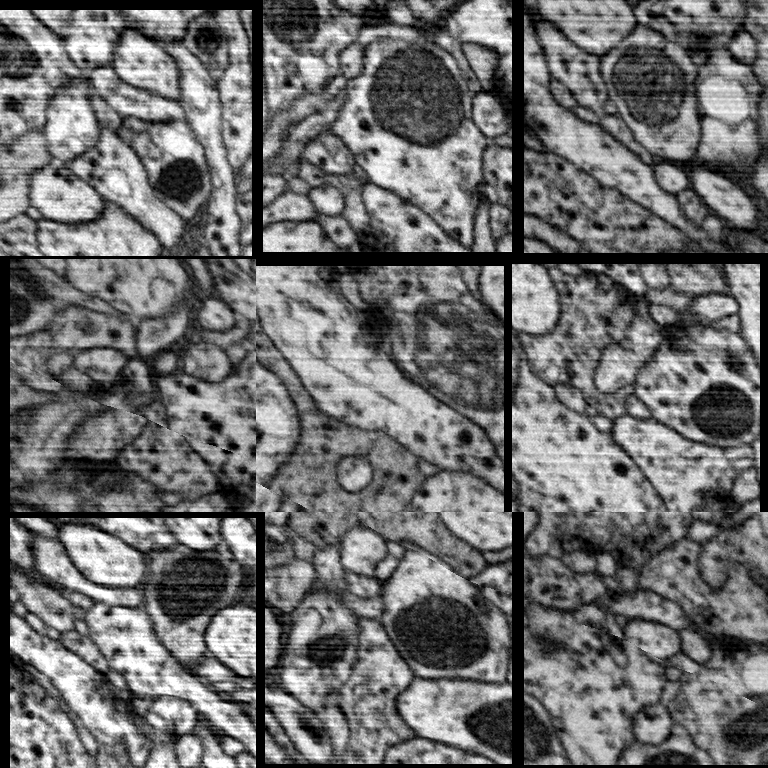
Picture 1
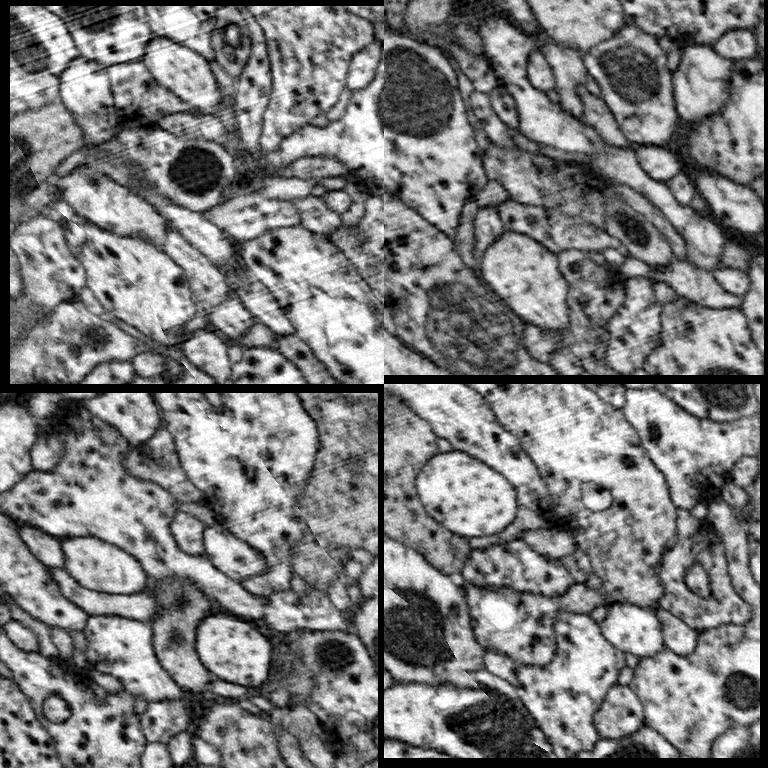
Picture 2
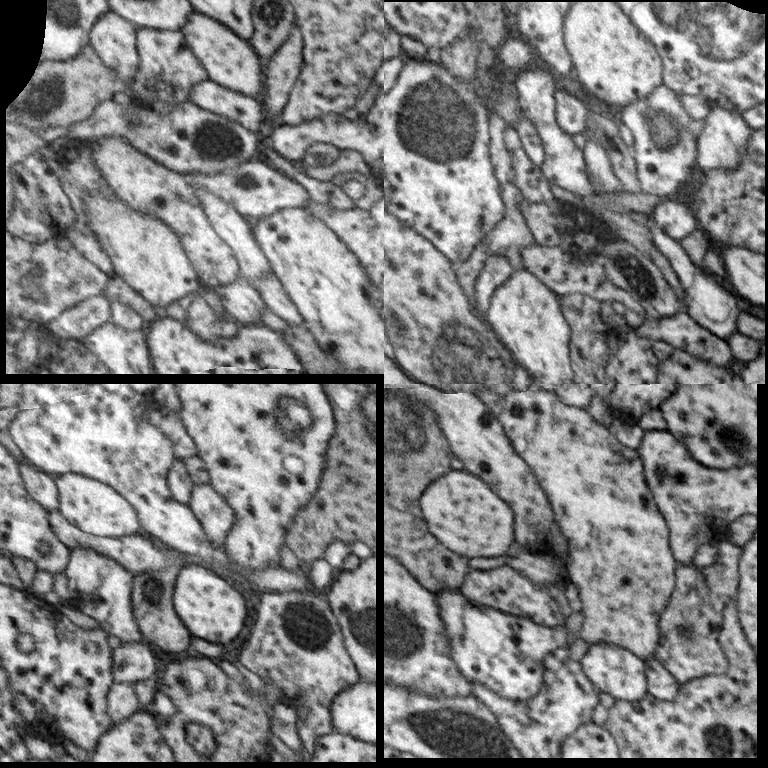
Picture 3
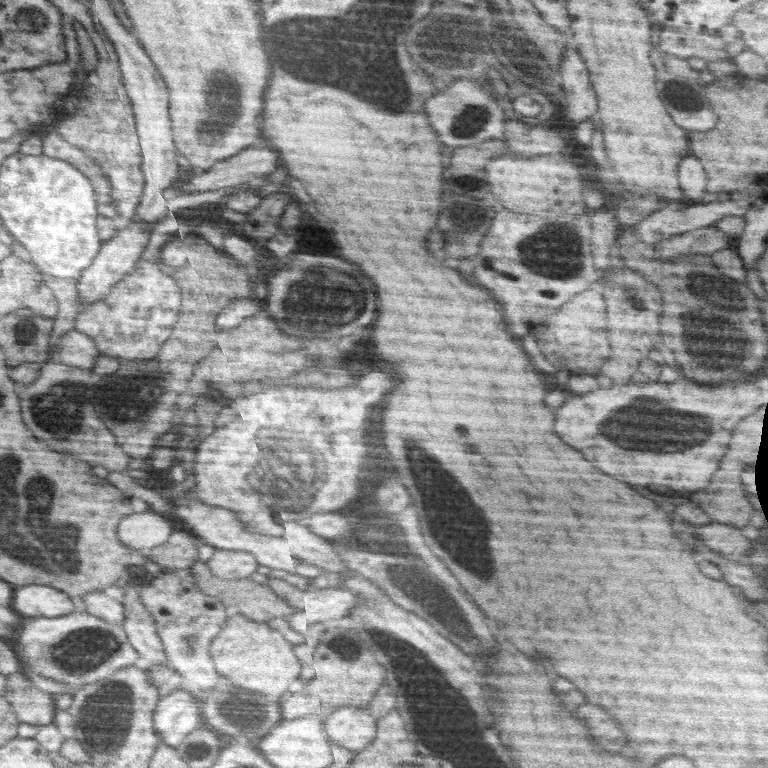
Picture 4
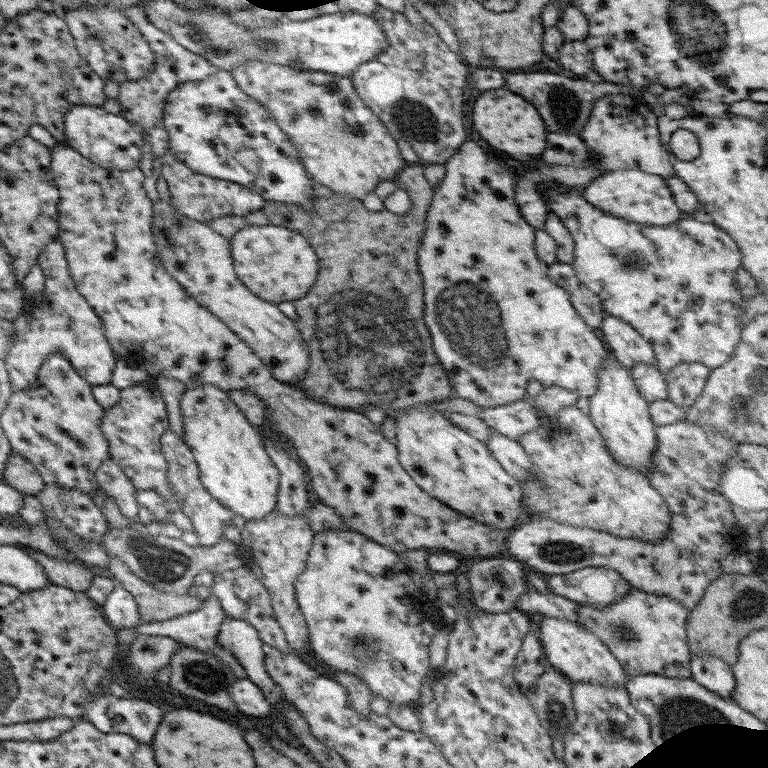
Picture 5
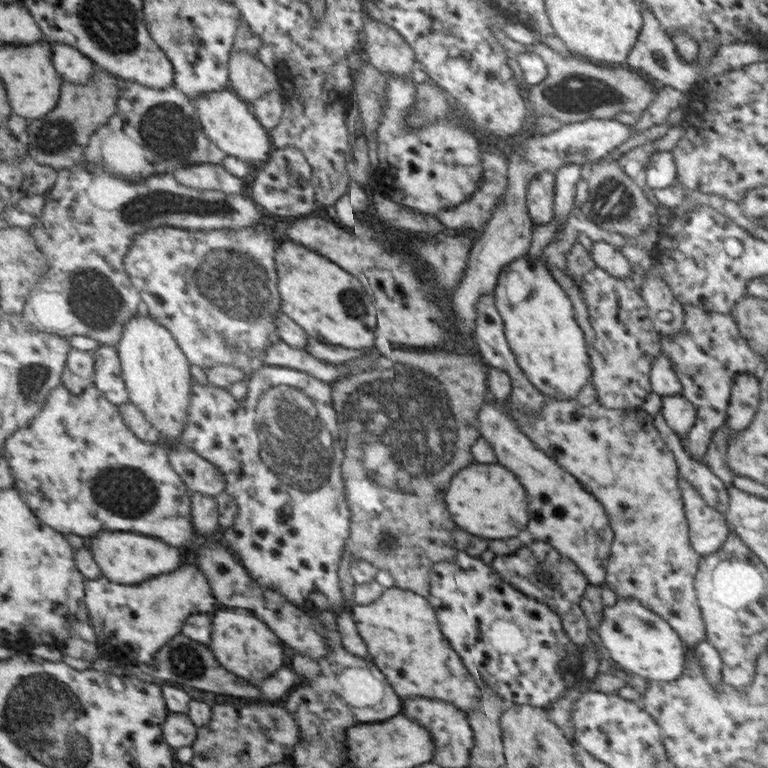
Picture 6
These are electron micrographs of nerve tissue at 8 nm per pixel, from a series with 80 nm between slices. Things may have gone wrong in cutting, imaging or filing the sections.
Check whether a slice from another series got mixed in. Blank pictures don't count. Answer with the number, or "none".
4

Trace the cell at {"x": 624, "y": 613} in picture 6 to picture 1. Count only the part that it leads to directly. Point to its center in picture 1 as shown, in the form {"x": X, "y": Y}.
{"x": 653, "y": 641}

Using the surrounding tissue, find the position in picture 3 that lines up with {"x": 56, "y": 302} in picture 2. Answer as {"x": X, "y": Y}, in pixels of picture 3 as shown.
{"x": 46, "y": 236}

